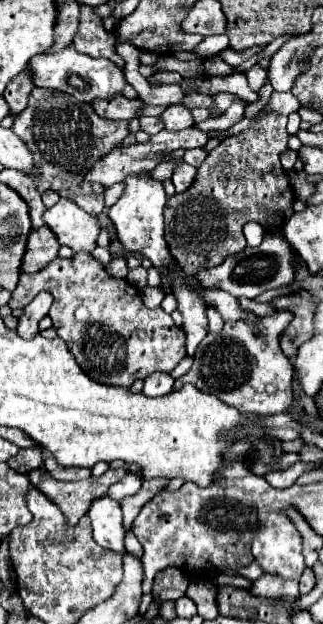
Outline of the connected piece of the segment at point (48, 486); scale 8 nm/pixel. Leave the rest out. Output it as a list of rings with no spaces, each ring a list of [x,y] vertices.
[[[36,468],[36,470],[28,472],[28,478],[52,502],[58,504],[58,508],[64,512],[70,526],[76,526],[80,522],[80,518],[88,514],[90,504],[96,498],[106,496],[108,488],[112,484],[116,484],[118,480],[122,480],[126,474],[128,474],[128,470],[120,468],[120,470],[108,470],[100,478],[88,478],[88,480],[80,480],[80,482],[60,482],[60,480],[52,478],[46,470]]]

